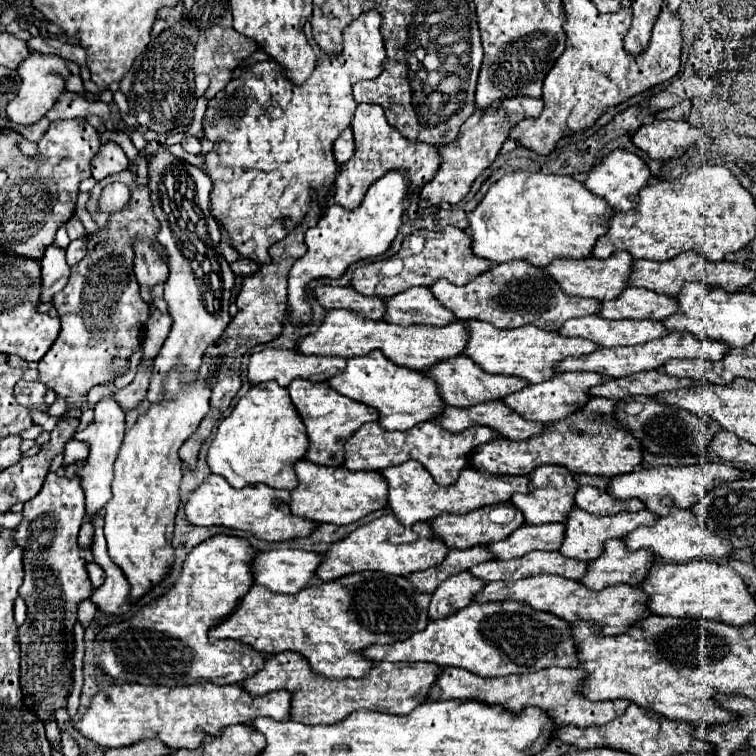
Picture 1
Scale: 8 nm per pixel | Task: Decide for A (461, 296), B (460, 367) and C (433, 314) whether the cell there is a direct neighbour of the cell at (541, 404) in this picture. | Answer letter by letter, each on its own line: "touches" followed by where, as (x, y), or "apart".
A: apart
B: touches (516, 390)
C: apart

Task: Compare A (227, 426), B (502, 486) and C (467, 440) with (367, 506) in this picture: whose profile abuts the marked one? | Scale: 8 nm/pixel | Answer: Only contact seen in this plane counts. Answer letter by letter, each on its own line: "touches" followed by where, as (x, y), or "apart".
A: touches (296, 474)
B: touches (387, 486)
C: touches (360, 471)

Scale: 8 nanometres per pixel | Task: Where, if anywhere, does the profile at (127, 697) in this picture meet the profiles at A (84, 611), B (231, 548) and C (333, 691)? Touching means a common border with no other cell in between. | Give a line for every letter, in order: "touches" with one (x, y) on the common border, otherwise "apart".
A: apart
B: touches (179, 685)
C: touches (271, 692)

